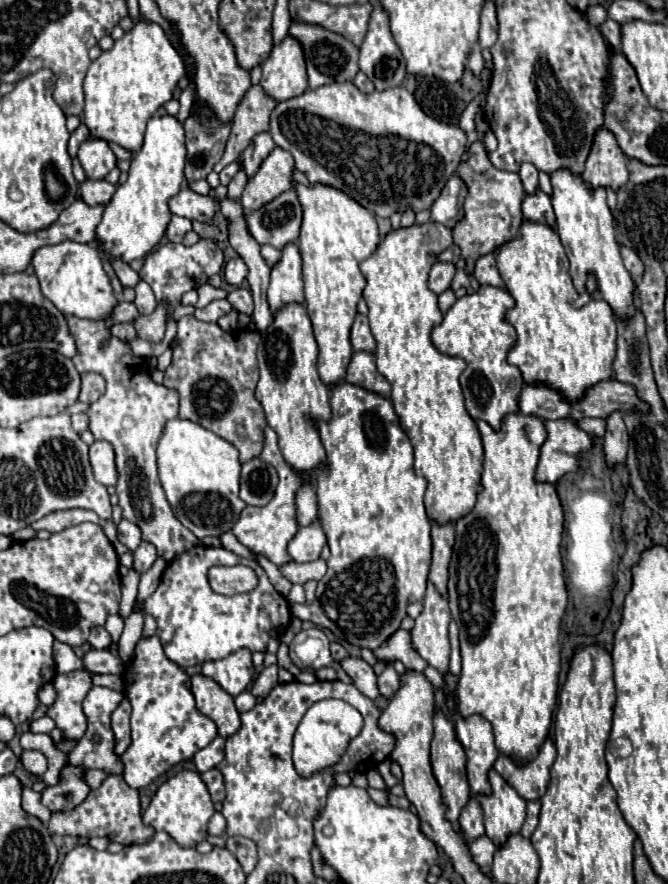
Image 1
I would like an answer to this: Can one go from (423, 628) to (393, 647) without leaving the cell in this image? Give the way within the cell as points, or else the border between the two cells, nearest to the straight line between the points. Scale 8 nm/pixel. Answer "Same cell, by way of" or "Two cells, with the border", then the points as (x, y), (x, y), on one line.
Two cells, with the border (409, 632), (410, 642), (412, 643), (413, 651), (416, 651), (417, 655), (420, 655), (421, 659), (426, 660), (426, 662), (428, 662), (429, 665)

